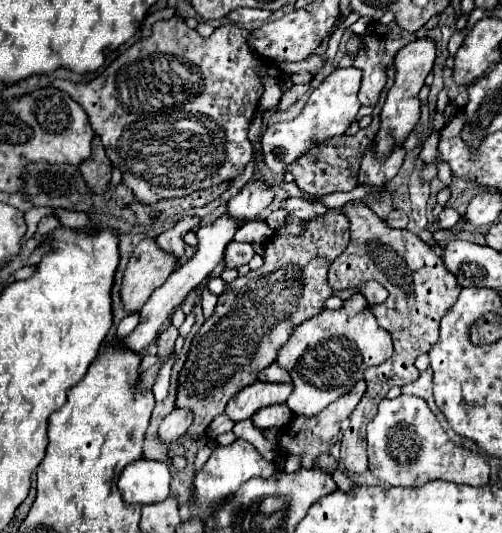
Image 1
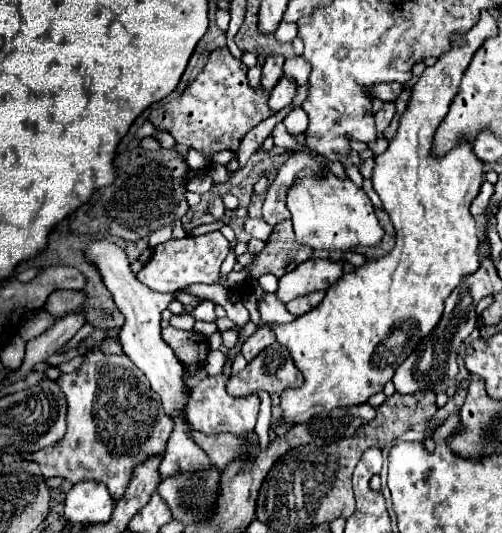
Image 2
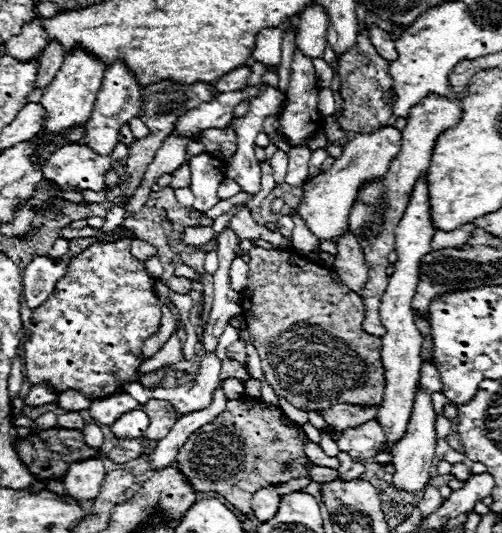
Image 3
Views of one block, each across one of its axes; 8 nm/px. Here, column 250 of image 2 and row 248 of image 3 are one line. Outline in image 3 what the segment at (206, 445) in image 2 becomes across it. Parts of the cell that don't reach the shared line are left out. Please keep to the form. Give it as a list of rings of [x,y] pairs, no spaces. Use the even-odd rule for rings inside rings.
[[[468,222],[466,226],[460,226],[452,232],[436,232],[432,238],[432,250],[442,250],[442,248],[458,248],[466,242],[468,234],[474,230],[474,224]]]

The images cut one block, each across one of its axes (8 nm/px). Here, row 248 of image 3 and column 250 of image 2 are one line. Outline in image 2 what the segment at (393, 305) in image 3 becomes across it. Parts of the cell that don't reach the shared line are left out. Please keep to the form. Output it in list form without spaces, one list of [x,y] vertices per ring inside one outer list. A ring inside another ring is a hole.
[[[206,376],[204,380],[200,380],[192,392],[190,392],[190,402],[186,408],[186,418],[188,424],[204,434],[220,434],[220,432],[232,432],[232,434],[244,434],[244,432],[252,432],[256,426],[256,418],[258,418],[258,406],[260,406],[260,398],[256,394],[252,396],[244,396],[244,398],[234,398],[228,396],[226,392],[226,376]]]

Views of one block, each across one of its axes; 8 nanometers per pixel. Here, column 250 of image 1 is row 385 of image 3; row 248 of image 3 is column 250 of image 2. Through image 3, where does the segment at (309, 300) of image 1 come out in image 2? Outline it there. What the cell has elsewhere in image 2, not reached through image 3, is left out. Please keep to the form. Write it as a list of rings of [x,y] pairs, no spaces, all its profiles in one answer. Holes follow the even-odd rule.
[[[284,220],[274,226],[262,252],[244,252],[236,256],[236,260],[242,266],[250,266],[250,278],[260,278],[262,274],[274,274],[276,278],[280,278],[290,268],[294,268],[296,262],[304,262],[312,254],[314,248],[298,244],[292,232],[292,222]]]

